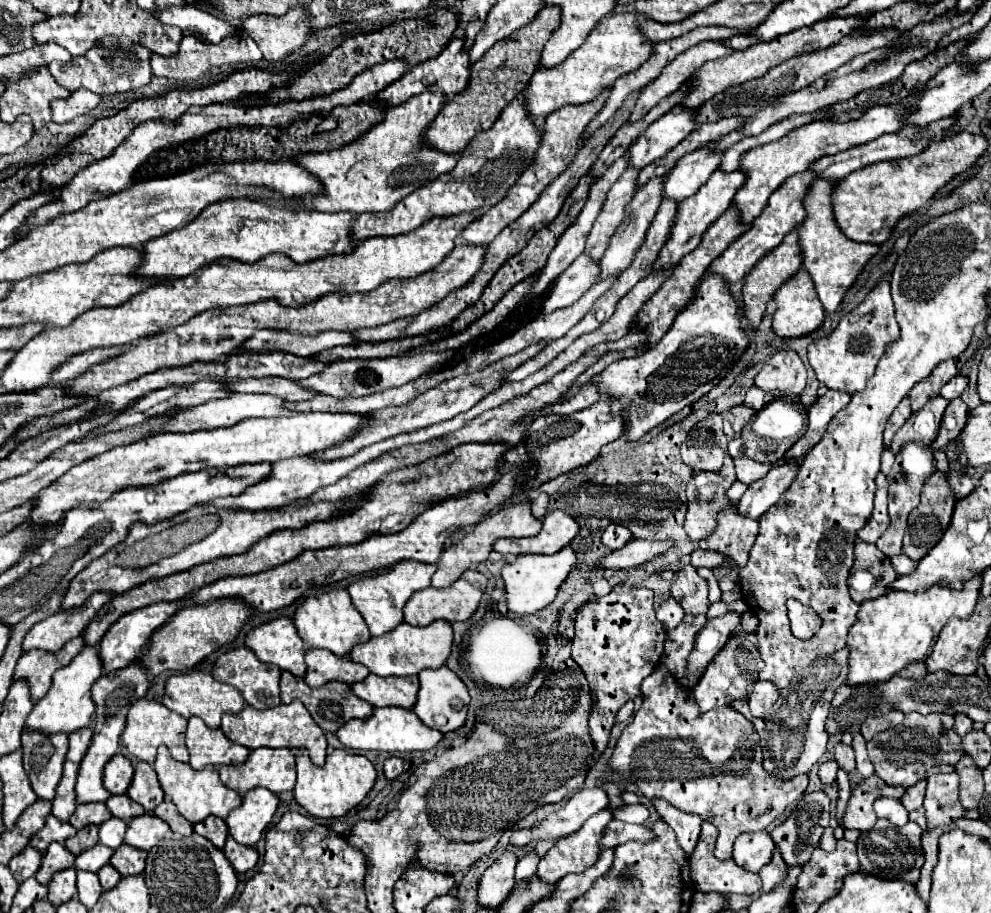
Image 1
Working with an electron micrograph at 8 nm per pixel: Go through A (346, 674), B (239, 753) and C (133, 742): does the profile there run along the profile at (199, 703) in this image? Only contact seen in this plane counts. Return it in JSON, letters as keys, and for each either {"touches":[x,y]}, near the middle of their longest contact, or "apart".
{"A":"apart","B":{"touches":[203,721]},"C":{"touches":[173,710]}}

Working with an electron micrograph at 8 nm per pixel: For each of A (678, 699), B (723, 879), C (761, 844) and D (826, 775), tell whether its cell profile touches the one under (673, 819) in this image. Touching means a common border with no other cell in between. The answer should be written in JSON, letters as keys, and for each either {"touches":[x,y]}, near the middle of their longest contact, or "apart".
{"A":{"touches":[678,808]},"B":{"touches":[697,839]},"C":"apart","D":"apart"}

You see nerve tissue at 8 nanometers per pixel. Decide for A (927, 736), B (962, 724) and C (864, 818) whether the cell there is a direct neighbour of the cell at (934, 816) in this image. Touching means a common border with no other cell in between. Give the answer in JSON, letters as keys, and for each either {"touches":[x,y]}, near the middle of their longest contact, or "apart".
{"A":{"touches":[939,773]},"B":"apart","C":"apart"}

